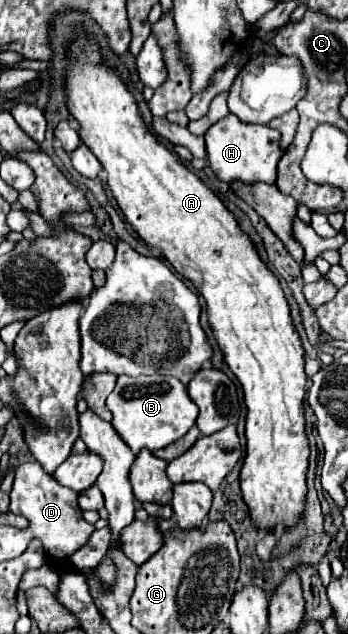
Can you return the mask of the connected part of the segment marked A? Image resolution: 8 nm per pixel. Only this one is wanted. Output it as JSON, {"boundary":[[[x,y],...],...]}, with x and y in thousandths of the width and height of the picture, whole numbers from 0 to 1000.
{"boundary":[[[224,57],[224,69],[207,73],[207,82],[201,88],[213,91],[213,104],[201,104],[195,110],[195,132],[190,132],[190,151],[195,151],[195,174],[207,177],[207,183],[236,196],[236,205],[230,205],[230,215],[241,218],[241,227],[264,237],[264,243],[287,252],[287,259],[305,265],[310,271],[310,293],[339,319],[339,325],[351,328],[368,353],[385,360],[385,366],[408,375],[414,385],[425,388],[443,388],[443,391],[460,391],[460,397],[471,401],[471,407],[500,420],[500,426],[540,438],[563,454],[569,461],[586,467],[592,473],[592,483],[598,483],[598,508],[603,508],[603,517],[609,517],[609,527],[644,558],[644,568],[649,574],[661,577],[661,584],[672,587],[672,593],[690,599],[695,606],[695,615],[701,615],[701,634],[707,634],[707,644],[713,644],[713,653],[707,653],[707,722],[701,722],[701,732],[695,732],[695,741],[690,741],[690,773],[695,773],[695,785],[718,804],[718,817],[724,817],[724,826],[741,839],[787,839],[799,830],[810,830],[816,836],[839,836],[845,830],[856,830],[856,823],[868,820],[874,814],[874,801],[879,801],[879,779],[885,779],[885,767],[879,767],[879,741],[885,741],[885,719],[891,719],[891,697],[879,691],[879,659],[874,659],[874,644],[868,644],[868,634],[874,634],[874,621],[879,621],[879,587],[874,587],[874,546],[868,546],[868,536],[862,536],[862,527],[851,524],[851,514],[839,508],[839,498],[833,498],[833,479],[810,461],[810,451],[805,451],[805,442],[787,429],[770,426],[770,420],[753,413],[753,407],[741,404],[741,394],[724,382],[724,375],[695,366],[695,360],[684,356],[672,338],[632,319],[632,312],[603,300],[592,297],[575,281],[546,271],[534,262],[523,262],[511,256],[511,246],[489,237],[477,237],[471,227],[460,227],[448,221],[443,211],[425,208],[425,202],[414,199],[408,186],[402,186],[402,177],[391,170],[391,158],[385,151],[362,142],[362,136],[345,129],[339,123],[339,114],[333,110],[316,110],[310,104],[293,101],[287,95],[287,82],[282,82],[282,73],[270,63],[259,60],[241,60],[241,57]]]}

